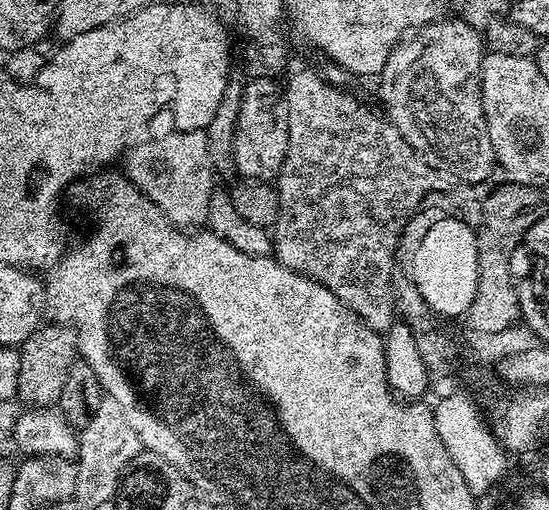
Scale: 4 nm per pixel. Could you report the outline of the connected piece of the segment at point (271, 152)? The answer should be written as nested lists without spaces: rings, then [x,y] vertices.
[[[272,77],[248,79],[241,93],[239,116],[233,129],[231,163],[242,174],[257,184],[272,183],[281,173],[289,139],[289,108],[282,89],[272,82]]]

